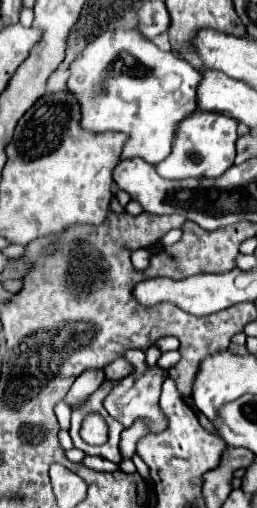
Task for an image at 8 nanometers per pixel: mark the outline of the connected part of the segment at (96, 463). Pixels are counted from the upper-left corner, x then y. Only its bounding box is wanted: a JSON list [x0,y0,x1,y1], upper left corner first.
[82,456,118,472]

